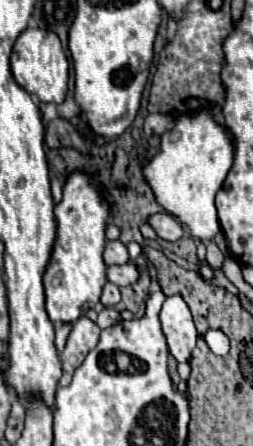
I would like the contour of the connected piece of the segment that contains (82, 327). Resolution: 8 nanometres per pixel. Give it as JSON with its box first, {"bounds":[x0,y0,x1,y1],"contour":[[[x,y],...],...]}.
{"bounds":[59,315,101,387],"contour":[[[85,315],[73,323],[67,345],[63,349],[61,357],[61,367],[63,367],[63,375],[59,379],[59,387],[65,387],[71,383],[71,377],[75,373],[75,369],[85,361],[85,355],[97,345],[99,341],[99,333],[101,329],[87,319]]]}

